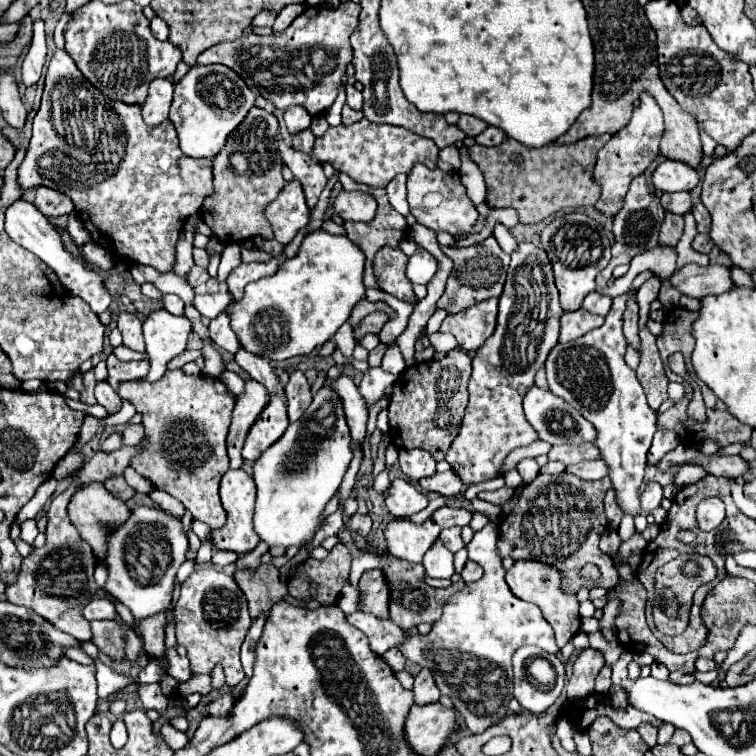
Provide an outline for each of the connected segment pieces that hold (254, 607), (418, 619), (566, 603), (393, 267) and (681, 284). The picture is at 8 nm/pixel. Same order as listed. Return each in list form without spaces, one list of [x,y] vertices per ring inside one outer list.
[[[260,565],[260,569],[254,573],[236,571],[234,577],[248,599],[252,619],[268,615],[272,605],[284,601],[288,593],[288,587],[280,581],[278,569],[274,565]]]
[[[390,553],[382,555],[382,563],[386,579],[390,581],[390,611],[392,611],[392,621],[402,625],[402,629],[414,629],[420,623],[428,621],[434,623],[438,621],[438,617],[442,615],[442,607],[446,603],[446,599],[452,595],[448,589],[434,589],[426,583],[422,583],[424,577],[424,567],[422,565],[414,565],[414,563],[406,563],[406,561],[398,561],[396,557],[390,557]]]
[[[514,561],[512,569],[506,573],[506,583],[510,587],[510,591],[528,603],[534,603],[542,609],[544,619],[552,625],[554,633],[556,633],[556,645],[564,647],[576,633],[578,633],[578,625],[580,625],[580,615],[578,615],[578,599],[576,595],[570,595],[566,591],[560,589],[560,581],[562,581],[562,573],[546,563],[540,561]]]
[[[382,247],[374,261],[374,277],[378,281],[378,287],[398,299],[410,301],[414,299],[412,285],[406,281],[404,269],[406,269],[406,255],[400,249],[394,247]]]
[[[694,263],[686,265],[684,269],[676,271],[670,277],[672,285],[690,297],[706,297],[706,295],[720,295],[734,287],[730,277],[730,269],[724,265],[706,265],[698,267]]]

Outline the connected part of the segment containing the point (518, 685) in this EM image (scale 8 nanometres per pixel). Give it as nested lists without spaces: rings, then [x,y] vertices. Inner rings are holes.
[[[520,647],[514,657],[512,657],[512,665],[514,665],[514,699],[530,713],[534,715],[540,715],[544,713],[558,697],[560,697],[560,691],[564,687],[564,663],[556,657],[556,655],[550,655],[538,647]],[[530,657],[544,657],[552,663],[554,671],[558,673],[558,681],[554,683],[552,689],[542,689],[538,687],[538,683],[532,681],[530,673],[528,673],[528,661]]]

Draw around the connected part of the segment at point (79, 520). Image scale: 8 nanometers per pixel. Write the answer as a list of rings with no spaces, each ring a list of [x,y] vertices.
[[[84,485],[70,501],[68,505],[68,515],[74,521],[74,527],[82,533],[82,539],[94,549],[94,555],[98,559],[106,559],[106,543],[108,543],[108,535],[110,531],[114,531],[116,527],[120,527],[124,521],[128,521],[130,517],[130,509],[126,507],[124,501],[118,501],[116,497],[112,497],[104,485]]]

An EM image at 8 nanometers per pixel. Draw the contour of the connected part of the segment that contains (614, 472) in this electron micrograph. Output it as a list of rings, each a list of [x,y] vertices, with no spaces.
[[[618,295],[602,327],[566,345],[556,345],[546,359],[548,387],[596,429],[596,447],[606,465],[610,465],[612,487],[618,495],[618,505],[624,513],[640,513],[640,485],[646,469],[646,455],[656,433],[658,413],[646,405],[646,395],[636,373],[626,365],[626,339],[622,333],[622,315],[626,309],[626,295]]]

